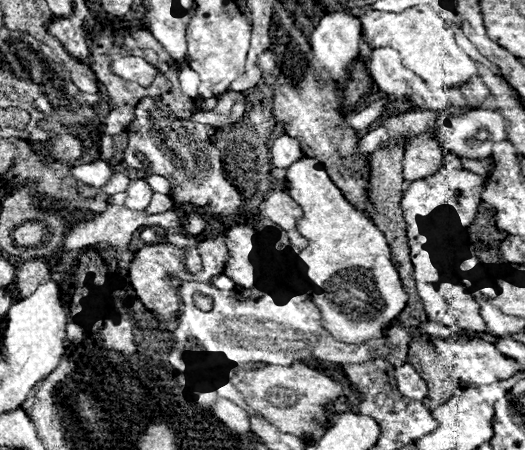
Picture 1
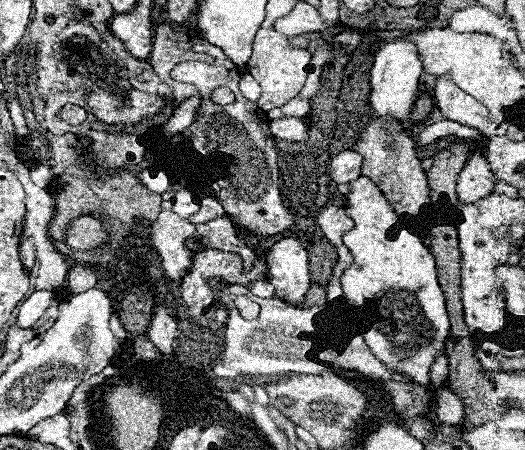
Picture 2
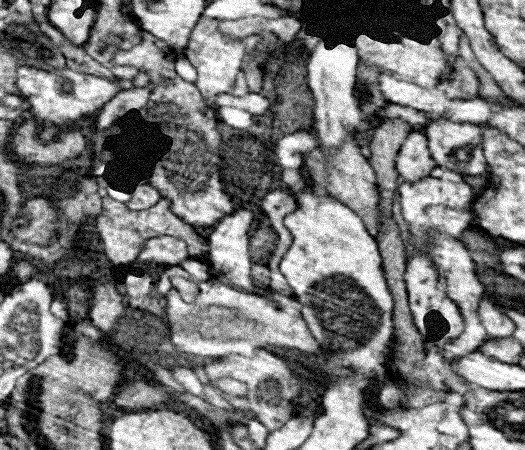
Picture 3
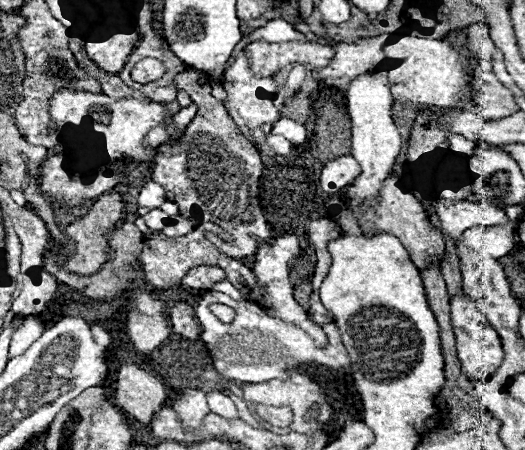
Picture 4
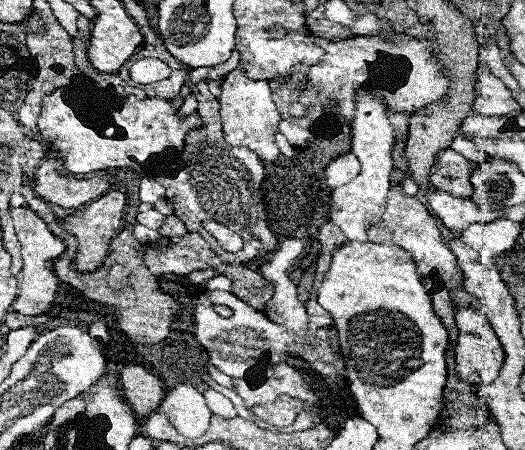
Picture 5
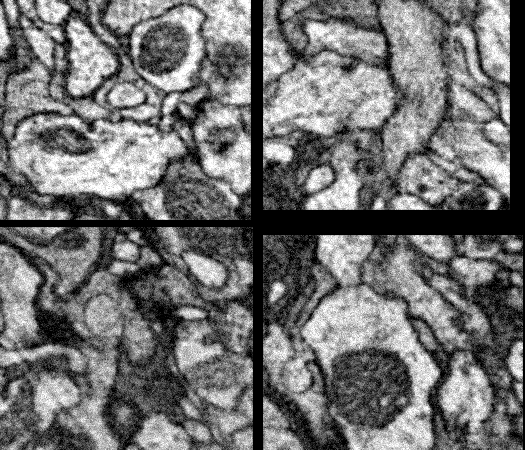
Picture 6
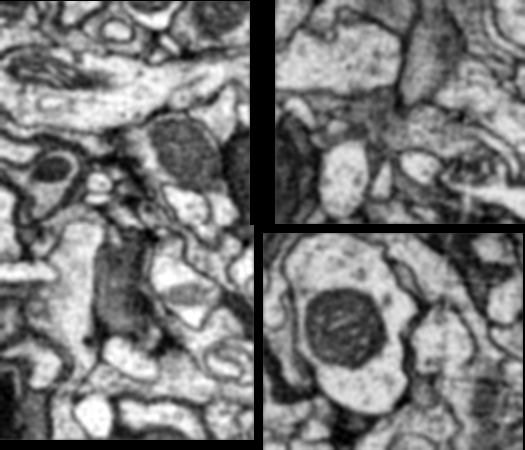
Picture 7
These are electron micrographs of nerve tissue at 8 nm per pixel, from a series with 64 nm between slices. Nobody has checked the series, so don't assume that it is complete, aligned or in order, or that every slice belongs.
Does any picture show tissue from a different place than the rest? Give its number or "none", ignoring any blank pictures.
none

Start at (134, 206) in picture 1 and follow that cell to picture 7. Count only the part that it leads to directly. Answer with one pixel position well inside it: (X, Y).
(95, 183)

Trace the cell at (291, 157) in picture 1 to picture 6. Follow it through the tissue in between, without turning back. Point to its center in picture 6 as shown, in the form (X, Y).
(321, 178)

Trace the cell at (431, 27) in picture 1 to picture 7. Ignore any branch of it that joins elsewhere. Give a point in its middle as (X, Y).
(121, 91)

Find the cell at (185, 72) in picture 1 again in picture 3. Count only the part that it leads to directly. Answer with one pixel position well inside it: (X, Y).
(185, 70)

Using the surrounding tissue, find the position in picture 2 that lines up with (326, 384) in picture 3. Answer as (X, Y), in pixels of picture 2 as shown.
(382, 400)

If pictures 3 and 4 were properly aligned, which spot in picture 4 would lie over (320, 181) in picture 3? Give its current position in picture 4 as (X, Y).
(359, 207)

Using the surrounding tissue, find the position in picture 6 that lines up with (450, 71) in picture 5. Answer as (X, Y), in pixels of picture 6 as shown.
(422, 83)

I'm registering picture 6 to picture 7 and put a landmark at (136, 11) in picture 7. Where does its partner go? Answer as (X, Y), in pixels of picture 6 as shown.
(148, 74)

